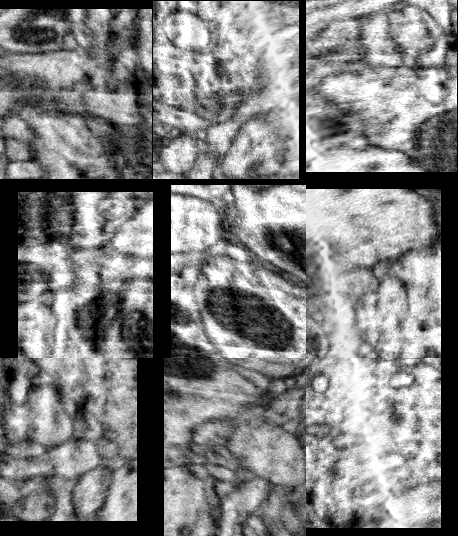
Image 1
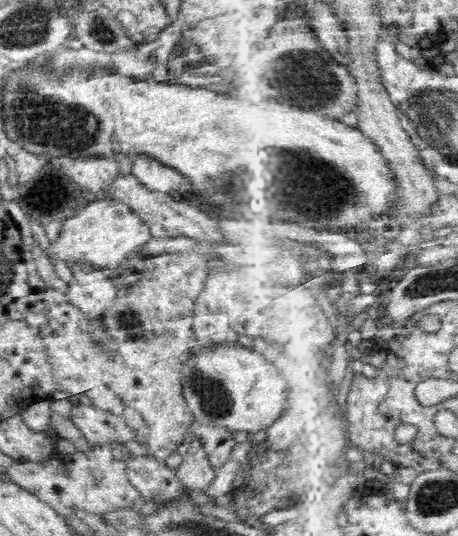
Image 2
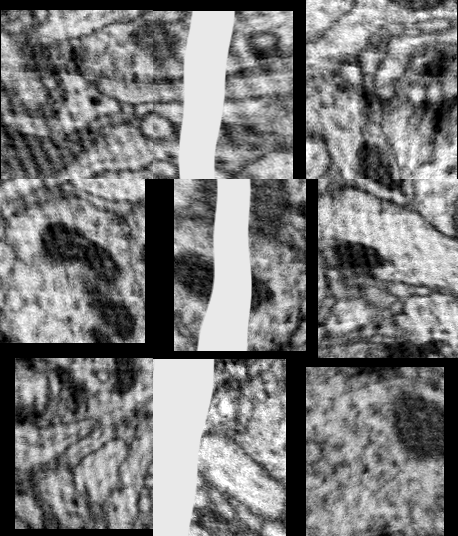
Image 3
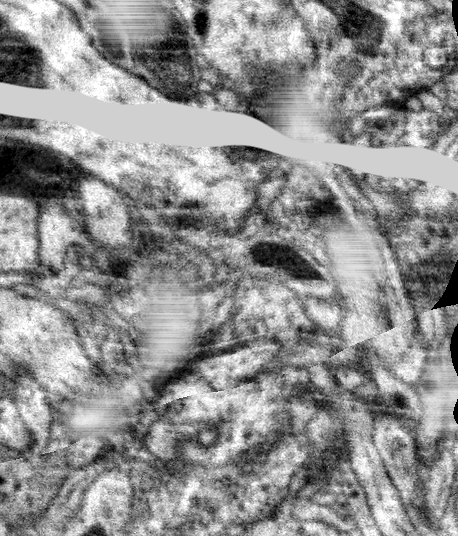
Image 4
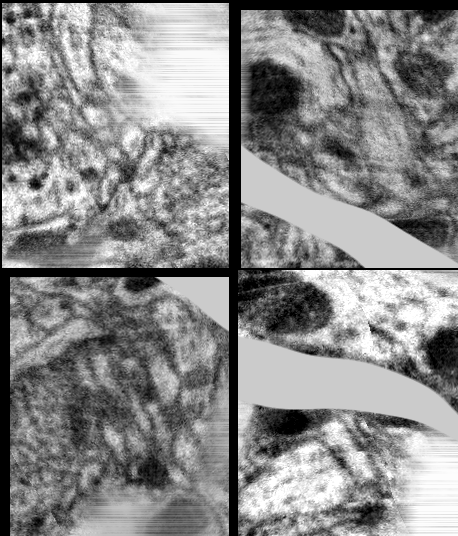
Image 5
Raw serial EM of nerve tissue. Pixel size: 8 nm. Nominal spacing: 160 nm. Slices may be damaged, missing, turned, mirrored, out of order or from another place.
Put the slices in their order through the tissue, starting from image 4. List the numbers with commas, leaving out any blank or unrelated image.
4, 5, 2, 1, 3

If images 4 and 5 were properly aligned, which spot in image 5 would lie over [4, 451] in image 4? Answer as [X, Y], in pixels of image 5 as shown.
[73, 166]

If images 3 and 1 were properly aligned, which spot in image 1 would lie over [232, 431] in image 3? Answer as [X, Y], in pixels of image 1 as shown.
[290, 436]

